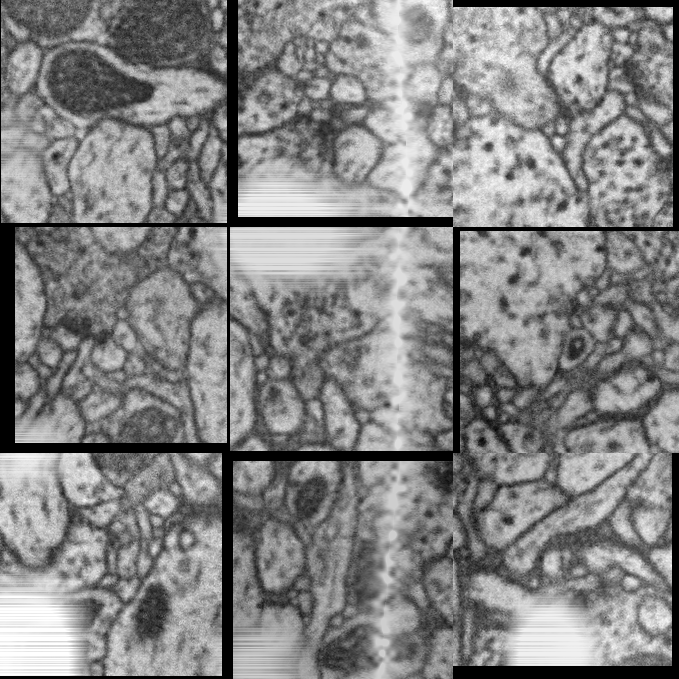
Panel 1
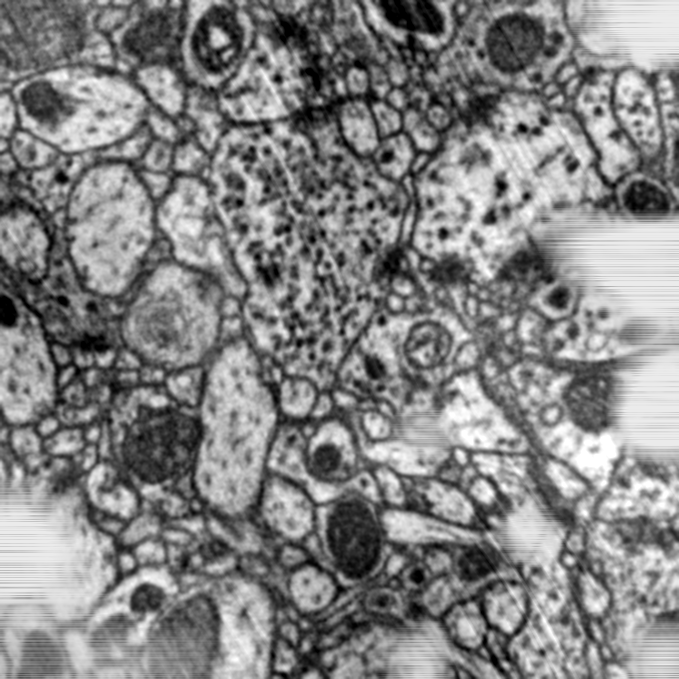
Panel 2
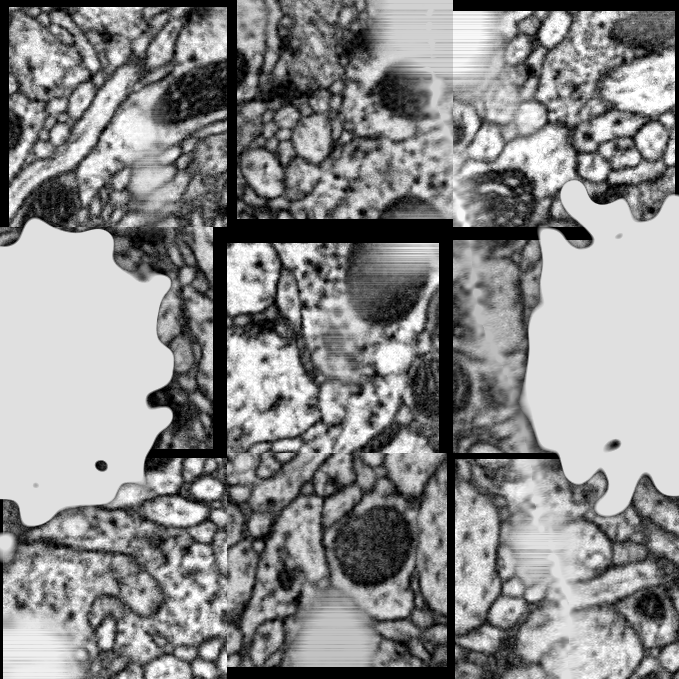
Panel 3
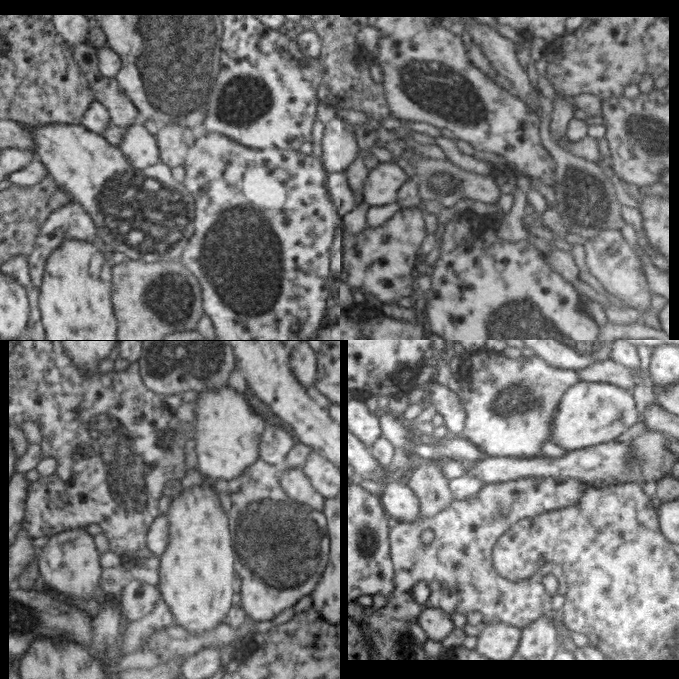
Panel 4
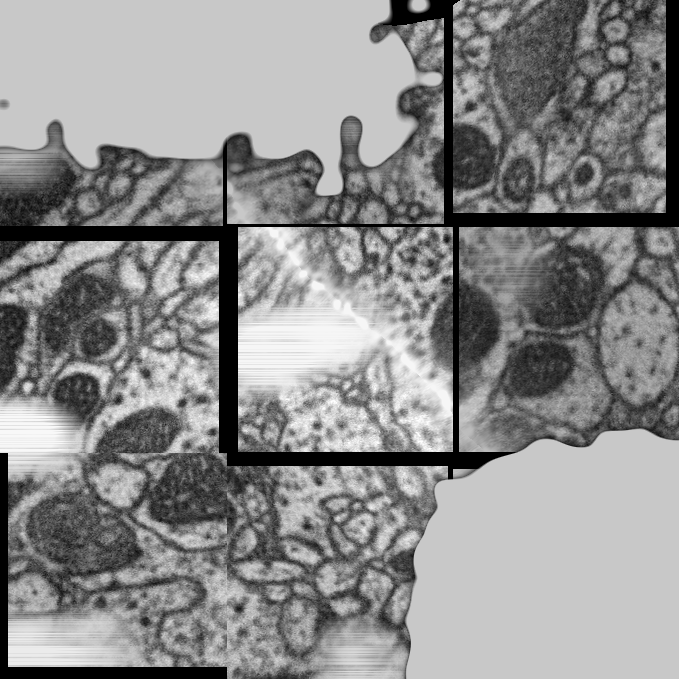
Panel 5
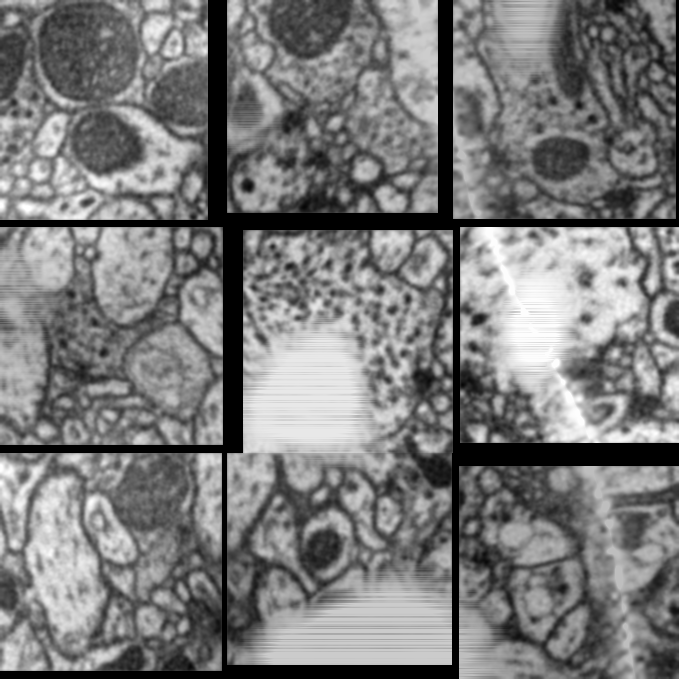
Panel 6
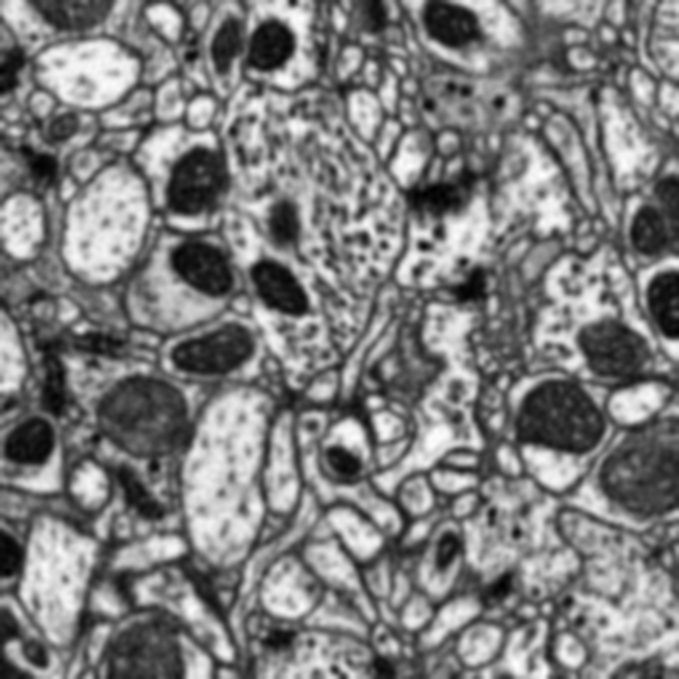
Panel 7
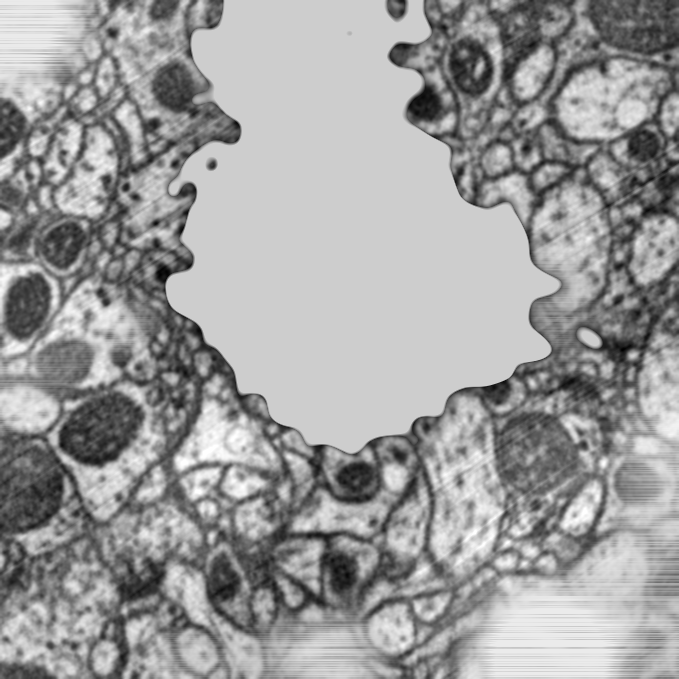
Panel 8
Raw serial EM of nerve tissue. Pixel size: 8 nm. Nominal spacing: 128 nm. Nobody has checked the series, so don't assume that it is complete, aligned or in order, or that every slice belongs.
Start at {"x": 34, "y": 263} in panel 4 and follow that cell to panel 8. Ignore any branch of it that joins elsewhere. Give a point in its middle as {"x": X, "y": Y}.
{"x": 619, "y": 185}

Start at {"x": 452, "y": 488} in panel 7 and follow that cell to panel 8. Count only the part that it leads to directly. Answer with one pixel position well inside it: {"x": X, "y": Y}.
{"x": 238, "y": 483}

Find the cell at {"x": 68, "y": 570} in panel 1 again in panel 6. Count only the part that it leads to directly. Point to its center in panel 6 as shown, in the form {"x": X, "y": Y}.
{"x": 120, "y": 622}

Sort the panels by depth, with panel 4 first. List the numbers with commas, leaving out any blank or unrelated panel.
4, 3, 5, 7, 8, 2, 6, 1

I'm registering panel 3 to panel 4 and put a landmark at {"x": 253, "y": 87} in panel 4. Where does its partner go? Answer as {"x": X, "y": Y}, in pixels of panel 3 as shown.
{"x": 397, "y": 78}

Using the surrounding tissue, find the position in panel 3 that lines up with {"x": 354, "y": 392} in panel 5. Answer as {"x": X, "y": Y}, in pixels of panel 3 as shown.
{"x": 268, "y": 330}

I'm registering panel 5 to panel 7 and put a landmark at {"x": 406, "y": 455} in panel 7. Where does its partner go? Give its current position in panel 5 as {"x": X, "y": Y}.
{"x": 346, "y": 553}

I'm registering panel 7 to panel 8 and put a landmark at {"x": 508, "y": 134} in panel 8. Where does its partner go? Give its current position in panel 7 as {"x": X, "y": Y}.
{"x": 191, "y": 92}

